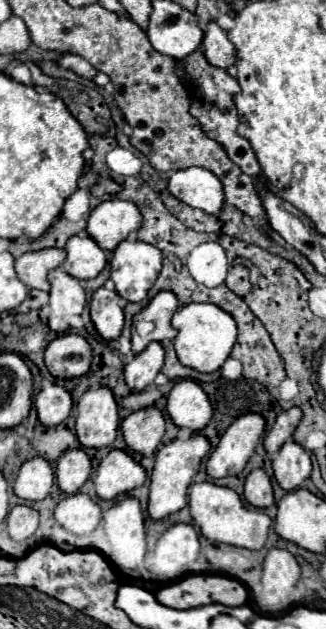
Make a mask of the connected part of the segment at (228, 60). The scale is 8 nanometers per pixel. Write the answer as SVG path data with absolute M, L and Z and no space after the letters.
M214 21L208 25L208 29L204 33L202 49L204 49L204 57L214 67L228 69L228 67L232 67L236 63L234 43L228 39L226 31L222 31Z

